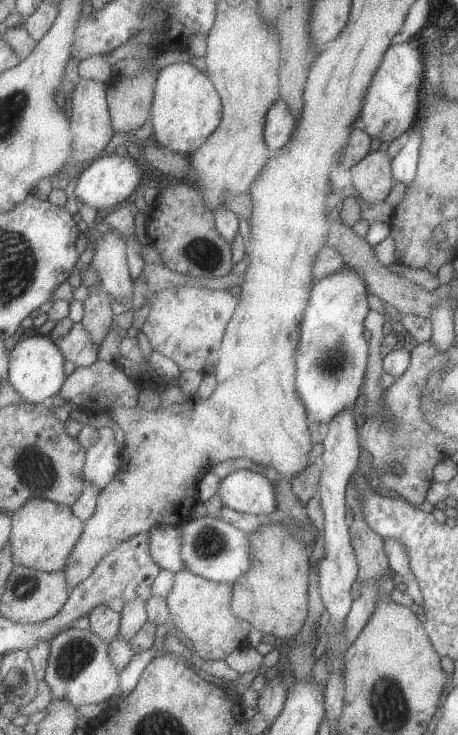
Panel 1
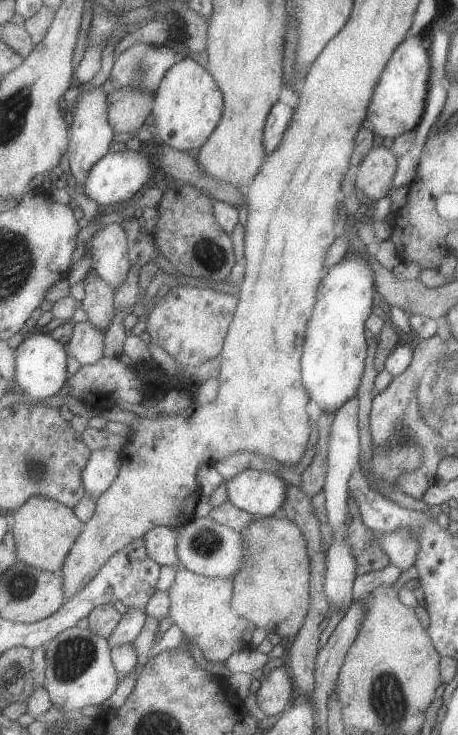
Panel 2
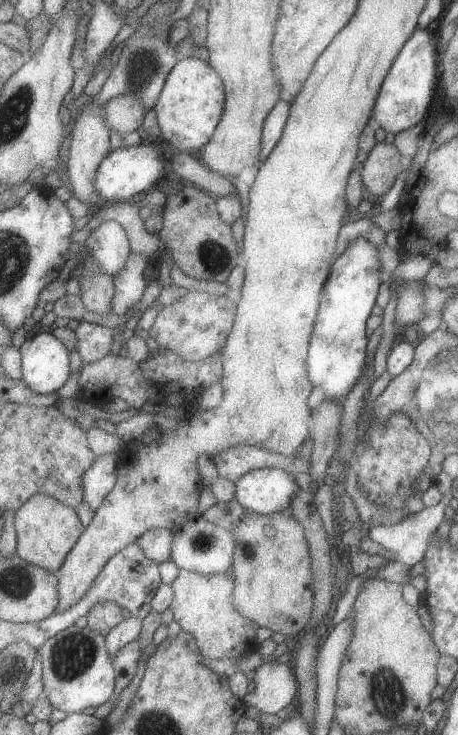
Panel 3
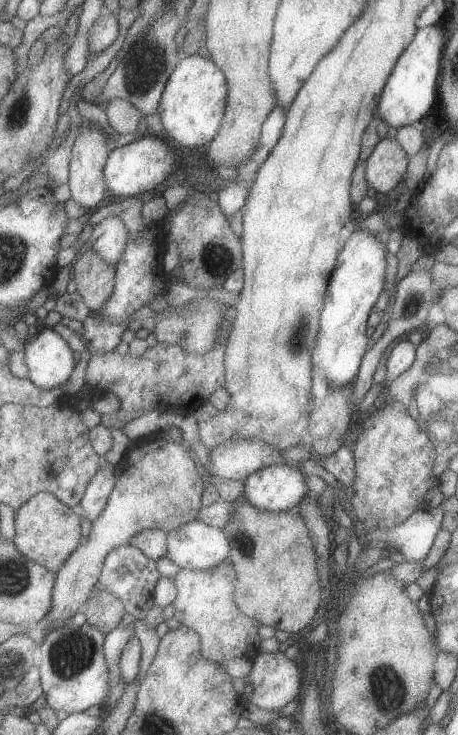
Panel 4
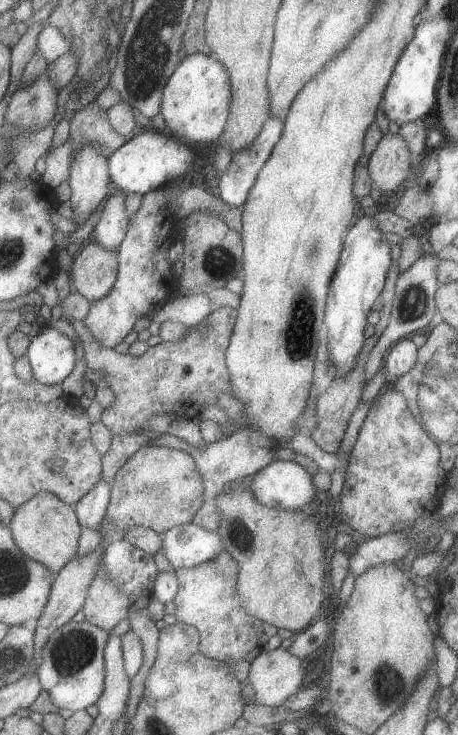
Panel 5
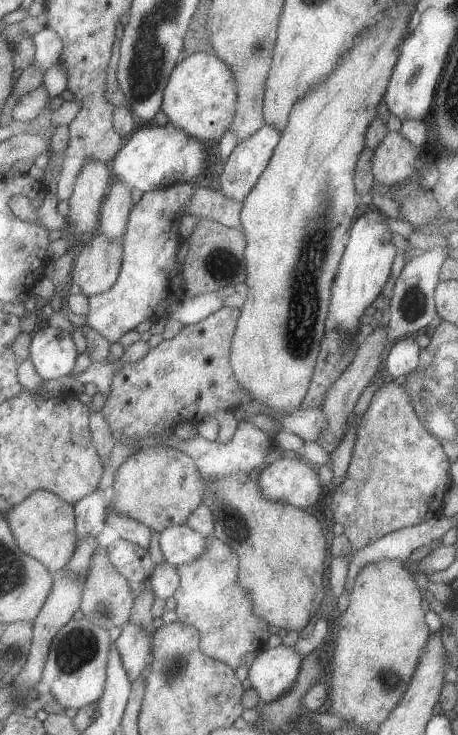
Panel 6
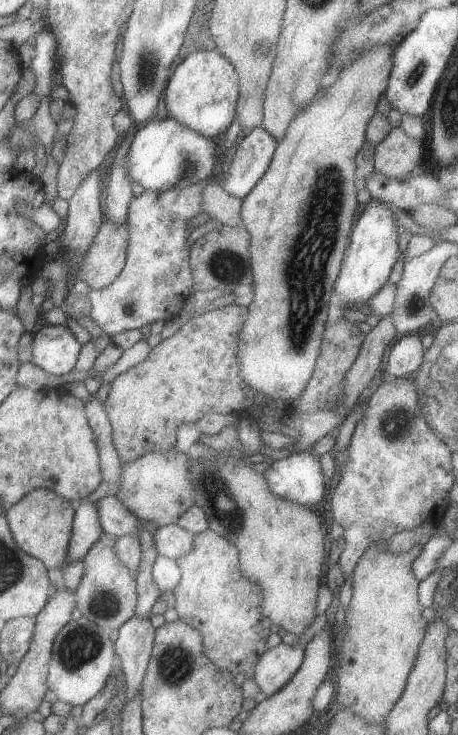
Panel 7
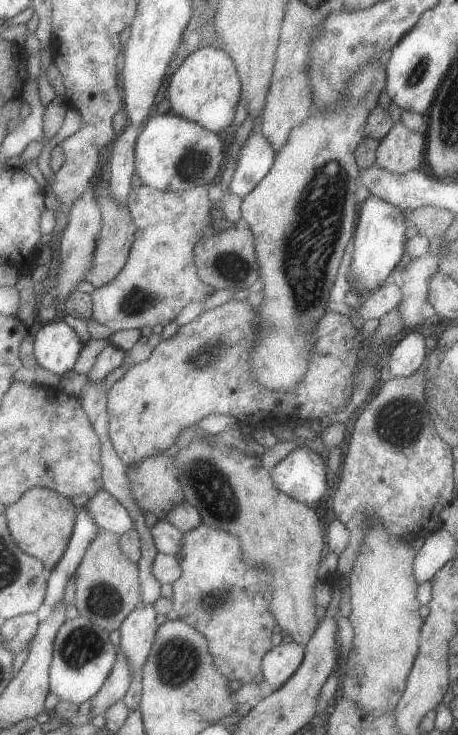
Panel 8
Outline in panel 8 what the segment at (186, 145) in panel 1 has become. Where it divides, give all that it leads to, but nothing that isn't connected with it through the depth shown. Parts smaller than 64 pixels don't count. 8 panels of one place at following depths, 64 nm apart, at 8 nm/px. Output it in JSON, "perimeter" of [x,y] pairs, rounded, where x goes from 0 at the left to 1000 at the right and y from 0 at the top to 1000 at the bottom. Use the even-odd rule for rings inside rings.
{"perimeter":[[[459,63],[430,67],[404,80],[400,90],[371,106],[365,128],[371,131],[376,150],[386,155],[415,161],[459,178],[496,182],[520,154],[520,144],[531,132],[528,120],[528,106],[513,80],[491,67]]]}

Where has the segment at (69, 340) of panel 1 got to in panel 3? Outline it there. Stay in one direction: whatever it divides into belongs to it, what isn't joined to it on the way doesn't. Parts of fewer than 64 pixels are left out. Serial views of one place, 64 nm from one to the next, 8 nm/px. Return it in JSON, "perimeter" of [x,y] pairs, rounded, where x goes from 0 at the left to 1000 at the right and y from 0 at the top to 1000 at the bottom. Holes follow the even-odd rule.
{"perimeter":[[[177,435],[166,453],[172,468],[164,476],[183,490],[181,495],[188,495],[221,490],[247,479],[258,449],[255,445],[245,448]]]}

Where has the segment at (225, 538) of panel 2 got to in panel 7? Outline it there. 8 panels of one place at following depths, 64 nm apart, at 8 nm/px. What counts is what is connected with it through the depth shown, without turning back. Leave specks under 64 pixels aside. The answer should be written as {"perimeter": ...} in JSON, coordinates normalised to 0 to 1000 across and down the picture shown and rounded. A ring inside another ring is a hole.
{"perimeter":[[[386,712],[349,716],[336,727],[347,754],[384,763],[424,744],[424,729]]]}

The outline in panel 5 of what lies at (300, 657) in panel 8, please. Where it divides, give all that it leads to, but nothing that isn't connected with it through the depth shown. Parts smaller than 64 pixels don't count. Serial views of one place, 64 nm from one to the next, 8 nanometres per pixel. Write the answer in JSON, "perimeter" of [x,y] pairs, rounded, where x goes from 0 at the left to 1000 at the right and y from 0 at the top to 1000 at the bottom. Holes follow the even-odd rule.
{"perimeter":[[[607,880],[594,886],[574,886],[550,902],[544,912],[546,931],[557,939],[561,958],[592,963],[618,963],[622,955],[644,947],[662,933],[670,920],[668,898],[635,890],[627,882]]]}

